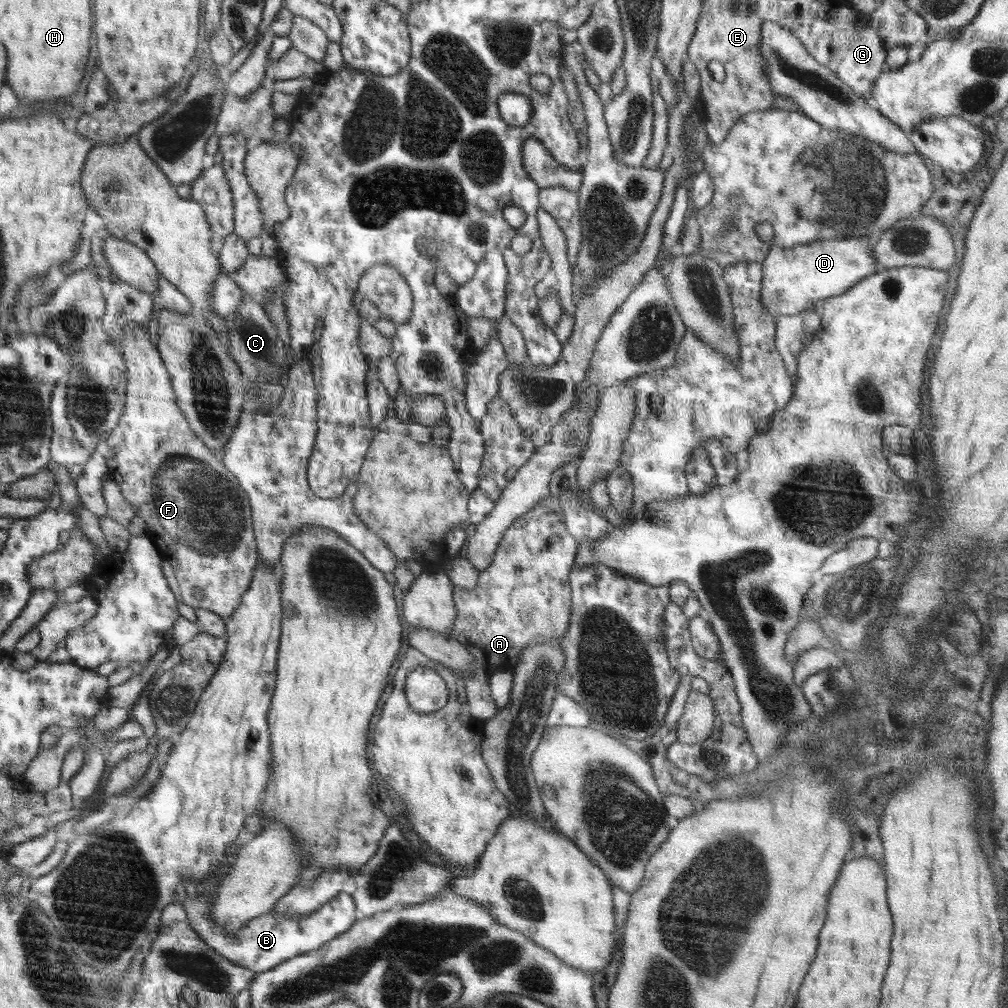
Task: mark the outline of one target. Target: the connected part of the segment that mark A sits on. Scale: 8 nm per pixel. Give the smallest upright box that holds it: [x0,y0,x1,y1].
[450,496,576,722]

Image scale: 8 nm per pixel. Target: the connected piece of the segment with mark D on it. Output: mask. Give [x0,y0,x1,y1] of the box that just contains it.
[759,237,881,319]

